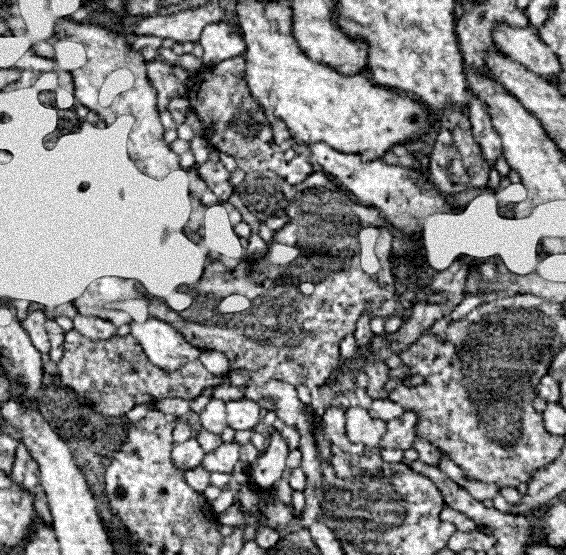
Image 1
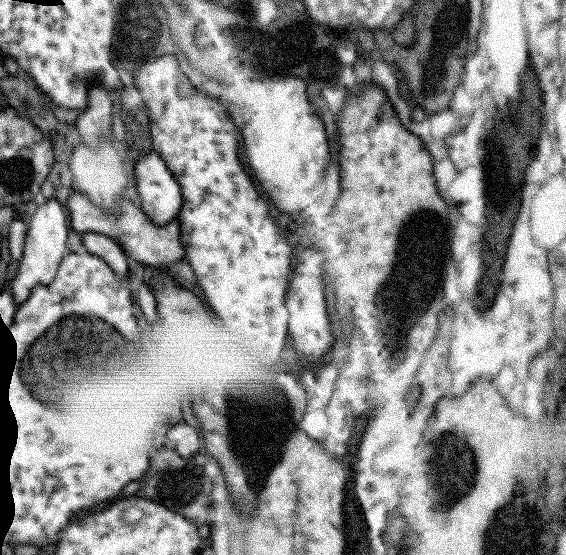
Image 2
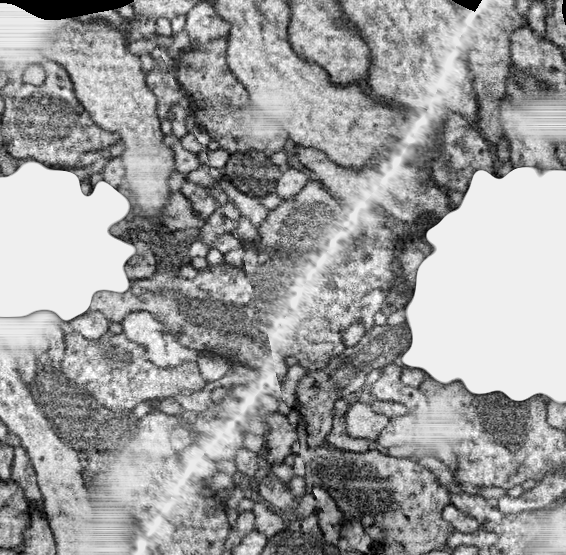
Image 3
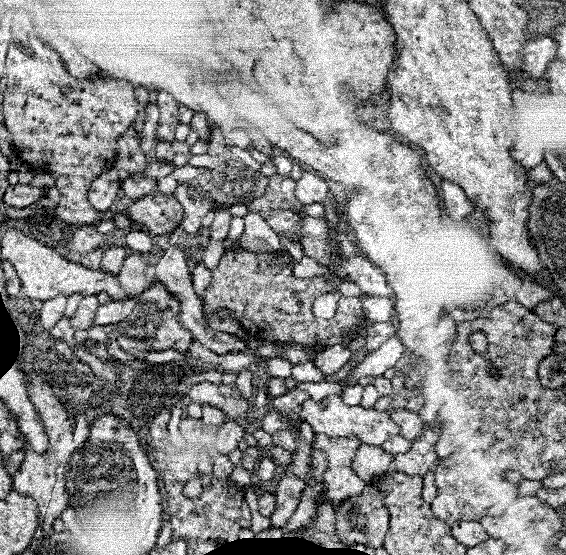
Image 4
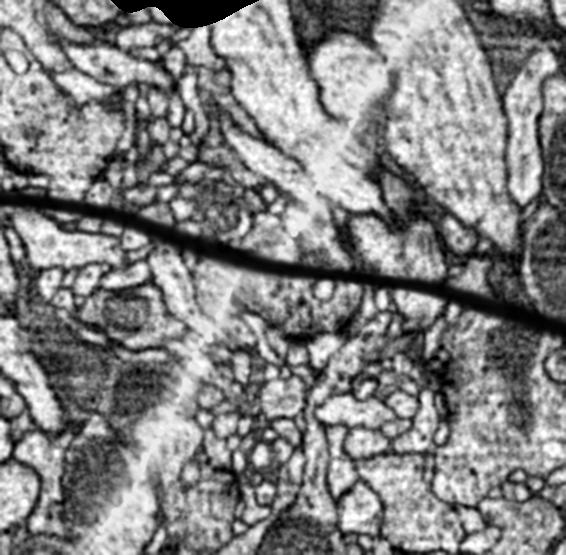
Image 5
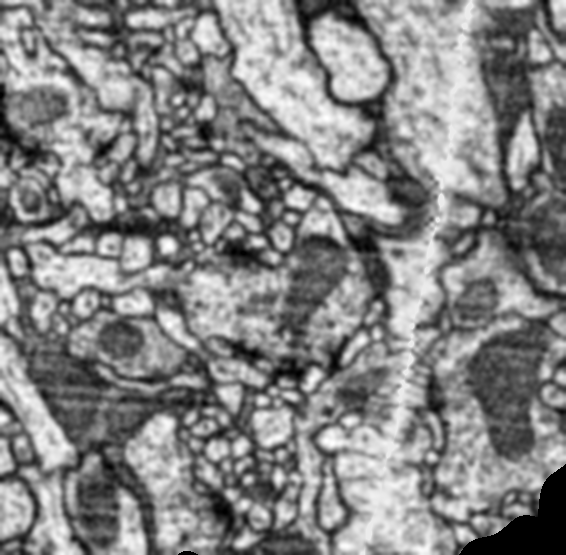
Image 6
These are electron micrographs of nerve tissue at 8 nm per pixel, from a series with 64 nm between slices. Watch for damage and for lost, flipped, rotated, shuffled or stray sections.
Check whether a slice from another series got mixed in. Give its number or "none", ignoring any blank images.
2

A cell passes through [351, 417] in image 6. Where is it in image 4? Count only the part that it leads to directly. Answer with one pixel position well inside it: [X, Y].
[370, 397]

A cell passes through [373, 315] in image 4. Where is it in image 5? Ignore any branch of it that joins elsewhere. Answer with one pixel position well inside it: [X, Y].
[383, 295]

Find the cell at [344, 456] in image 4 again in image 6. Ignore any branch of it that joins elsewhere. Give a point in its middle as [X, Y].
[331, 512]

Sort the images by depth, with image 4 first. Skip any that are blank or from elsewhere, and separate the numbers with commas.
4, 5, 6, 3, 1

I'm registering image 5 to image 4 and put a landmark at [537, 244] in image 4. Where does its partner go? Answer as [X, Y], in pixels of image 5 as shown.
[535, 283]

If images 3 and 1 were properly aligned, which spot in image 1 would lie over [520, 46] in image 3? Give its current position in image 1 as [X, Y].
[517, 49]

